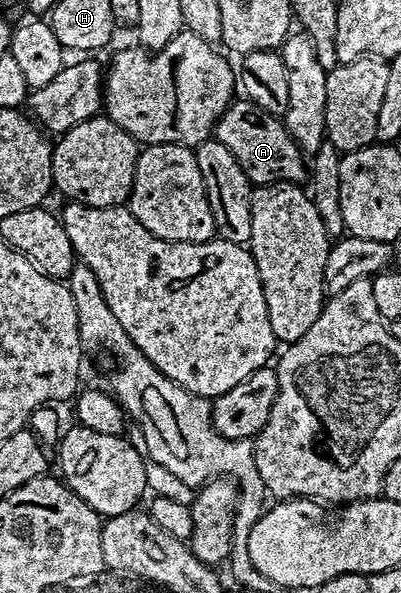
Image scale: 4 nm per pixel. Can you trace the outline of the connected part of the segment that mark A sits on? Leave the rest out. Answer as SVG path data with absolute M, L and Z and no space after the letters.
M248 98L234 99L227 111L217 119L215 138L231 150L235 162L243 166L243 174L247 174L249 183L254 186L306 179L306 157L285 128L284 119L267 114Z

